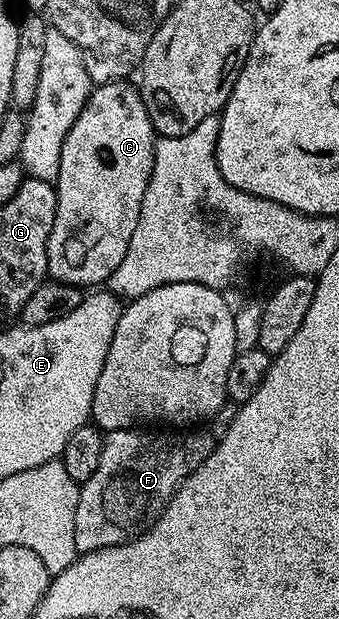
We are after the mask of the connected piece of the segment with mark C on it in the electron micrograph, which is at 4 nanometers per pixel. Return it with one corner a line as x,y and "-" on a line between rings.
134,82
100,83
92,90
87,102
83,104
77,121
73,121
73,129
69,129
69,133
65,137
65,145
61,149
61,169
57,180
57,213
47,242
47,273
52,280
71,283
74,287
87,289
90,283
106,284
110,280
111,274
117,269
117,265
121,265
121,257
125,257
125,249
129,249
133,229
137,229
137,217
141,217
141,201
145,197
145,189
149,185
149,177
153,173
156,138
155,127
149,121
149,113
141,101
139,88

